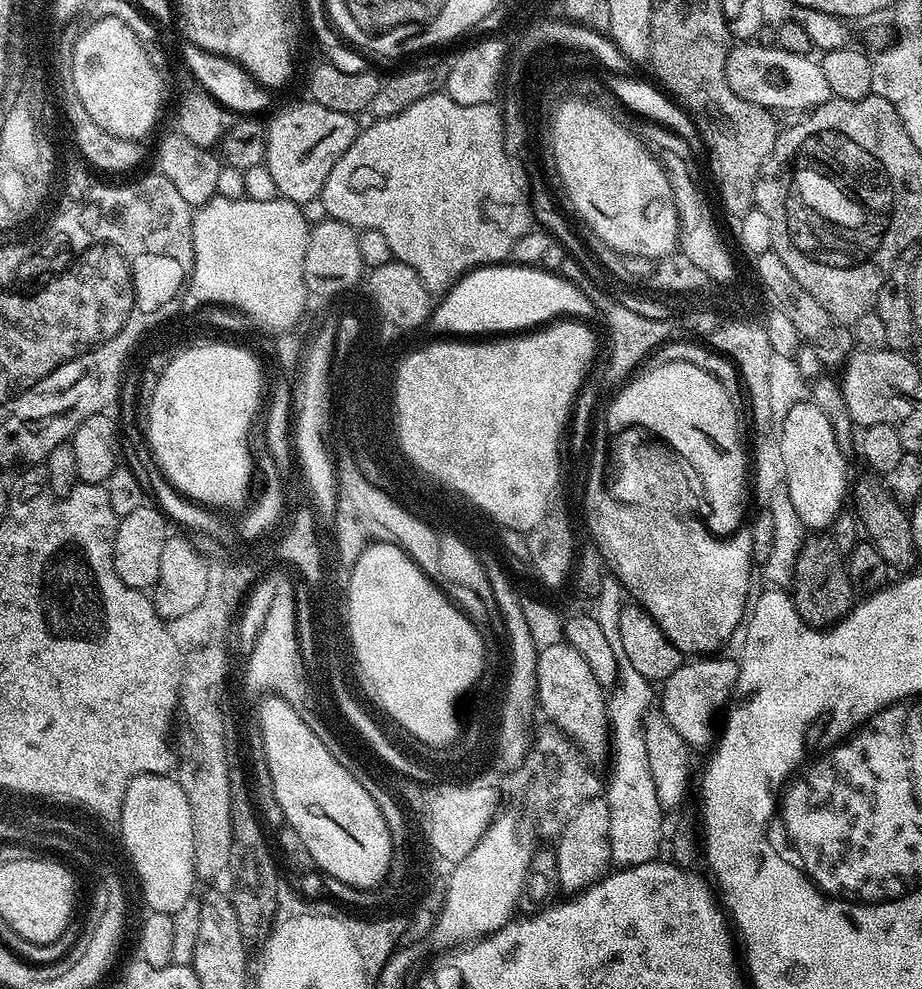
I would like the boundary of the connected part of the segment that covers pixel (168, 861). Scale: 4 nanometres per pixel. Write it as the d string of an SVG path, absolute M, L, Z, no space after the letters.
M142 774L138 778L134 778L130 782L130 786L126 786L126 798L122 802L120 814L122 818L122 831L126 837L124 848L128 852L128 858L134 860L134 870L143 892L143 903L148 903L148 908L153 912L175 914L182 910L182 906L186 905L187 900L194 896L192 887L197 887L198 881L196 878L196 867L194 866L194 826L190 819L190 802L186 802L186 794L182 790L179 780L168 774L162 776L159 776L158 774Z

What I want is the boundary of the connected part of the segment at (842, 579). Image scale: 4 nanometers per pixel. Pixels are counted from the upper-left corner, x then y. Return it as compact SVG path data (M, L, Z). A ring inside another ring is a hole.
M808 534L802 542L802 550L798 550L798 562L794 566L794 578L790 585L790 595L796 609L802 618L811 624L813 628L827 629L829 626L837 624L846 613L852 611L854 599L852 600L854 585L848 576L848 565L845 553L838 550L838 546L828 534Z

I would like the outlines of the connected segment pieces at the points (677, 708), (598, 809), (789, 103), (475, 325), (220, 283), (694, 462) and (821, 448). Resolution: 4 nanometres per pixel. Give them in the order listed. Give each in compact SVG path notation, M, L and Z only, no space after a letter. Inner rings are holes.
M716 654L711 658L689 659L682 666L678 666L678 670L670 674L670 678L663 680L664 697L662 695L659 697L659 711L668 719L670 726L674 726L678 734L682 734L689 749L697 750L696 748L704 747L707 749L713 743L712 719L725 711L739 673L740 665L735 659L727 660L724 654Z
M603 797L585 800L563 826L557 836L554 849L557 858L557 885L564 894L583 892L596 884L609 871L612 864L610 854L610 815Z
M740 42L729 47L726 82L730 82L730 90L734 90L738 98L746 98L746 102L754 102L777 113L803 113L833 99L830 85L826 82L819 63L812 59L811 55L790 54L775 46L767 48L755 42Z
M485 266L469 272L448 289L444 300L435 305L431 327L438 331L458 331L465 338L476 338L479 332L516 334L547 325L557 318L571 318L576 322L591 321L597 310L590 299L570 281L559 274L536 266Z
M217 194L210 202L206 202L201 208L195 209L192 218L192 245L194 246L194 262L192 263L191 276L195 279L196 296L204 297L204 300L221 300L230 304L236 304L241 309L246 308L249 312L265 320L265 323L276 324L282 331L295 329L296 323L305 315L304 307L308 304L310 293L304 281L304 263L306 262L306 246L308 245L308 233L310 225L303 217L301 205L290 202L283 198L276 200L231 200L225 194Z
M690 362L658 364L649 369L641 376L633 375L619 389L621 392L608 404L604 420L613 434L643 430L649 437L667 445L673 453L676 451L692 467L693 474L704 487L708 531L713 536L731 537L745 523L744 503L748 500L748 488L750 492L750 472L741 463L740 449L736 445L733 415L738 404L732 401L733 393L727 392L718 378Z
M811 402L795 403L783 423L782 451L786 464L782 475L790 486L790 499L805 529L828 530L836 520L850 492L845 449L838 446L830 418Z

